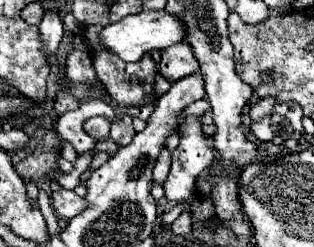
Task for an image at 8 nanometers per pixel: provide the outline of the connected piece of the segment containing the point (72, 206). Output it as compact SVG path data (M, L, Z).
M60 189L60 191L52 193L52 205L54 205L58 217L72 219L80 211L84 211L84 207L88 207L88 201L84 197L78 197L74 191Z

